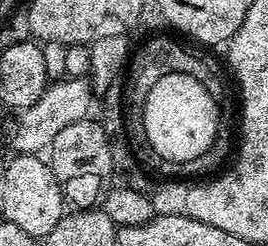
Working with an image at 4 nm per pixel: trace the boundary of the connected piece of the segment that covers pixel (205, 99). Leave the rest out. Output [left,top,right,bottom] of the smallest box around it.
[143,73,219,162]

